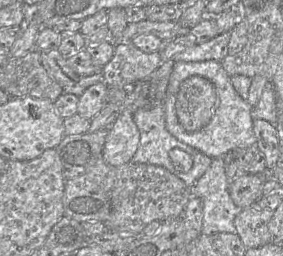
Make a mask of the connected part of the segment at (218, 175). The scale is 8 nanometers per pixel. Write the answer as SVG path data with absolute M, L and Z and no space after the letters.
M218 157L212 159L210 167L192 187L192 196L200 198L203 203L202 235L237 233L234 220L242 209L234 204L230 196L230 183L231 181L226 176L224 158Z

